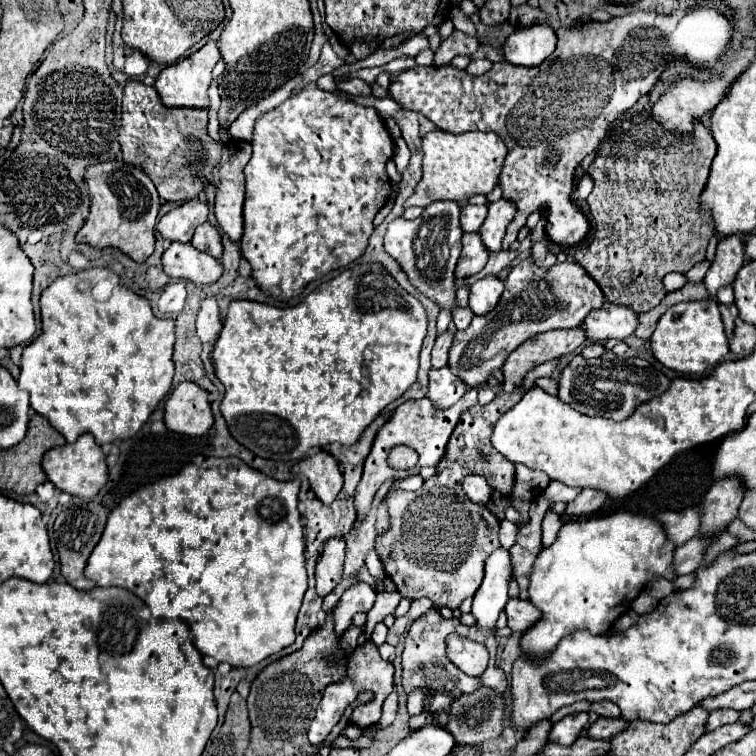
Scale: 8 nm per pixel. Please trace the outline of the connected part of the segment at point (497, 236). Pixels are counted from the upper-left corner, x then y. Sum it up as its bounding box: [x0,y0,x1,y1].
[480,200,514,252]

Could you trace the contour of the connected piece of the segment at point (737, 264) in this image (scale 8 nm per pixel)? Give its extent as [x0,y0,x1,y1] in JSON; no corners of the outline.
[704,234,744,298]

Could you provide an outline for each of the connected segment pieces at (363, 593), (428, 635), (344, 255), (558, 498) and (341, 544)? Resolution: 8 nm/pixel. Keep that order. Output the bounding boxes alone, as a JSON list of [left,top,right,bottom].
[[334,582,376,634],[402,608,508,702],[240,84,394,302],[544,482,580,502],[316,538,346,596]]

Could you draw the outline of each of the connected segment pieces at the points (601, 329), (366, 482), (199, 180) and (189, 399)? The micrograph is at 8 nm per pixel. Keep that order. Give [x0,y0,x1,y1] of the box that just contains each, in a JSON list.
[[584,302,638,342],[356,388,478,520],[118,80,224,202],[164,384,214,436]]

